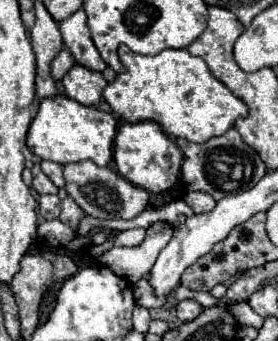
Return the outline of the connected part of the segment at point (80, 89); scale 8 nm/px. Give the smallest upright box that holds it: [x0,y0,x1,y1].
[63,65,107,105]

